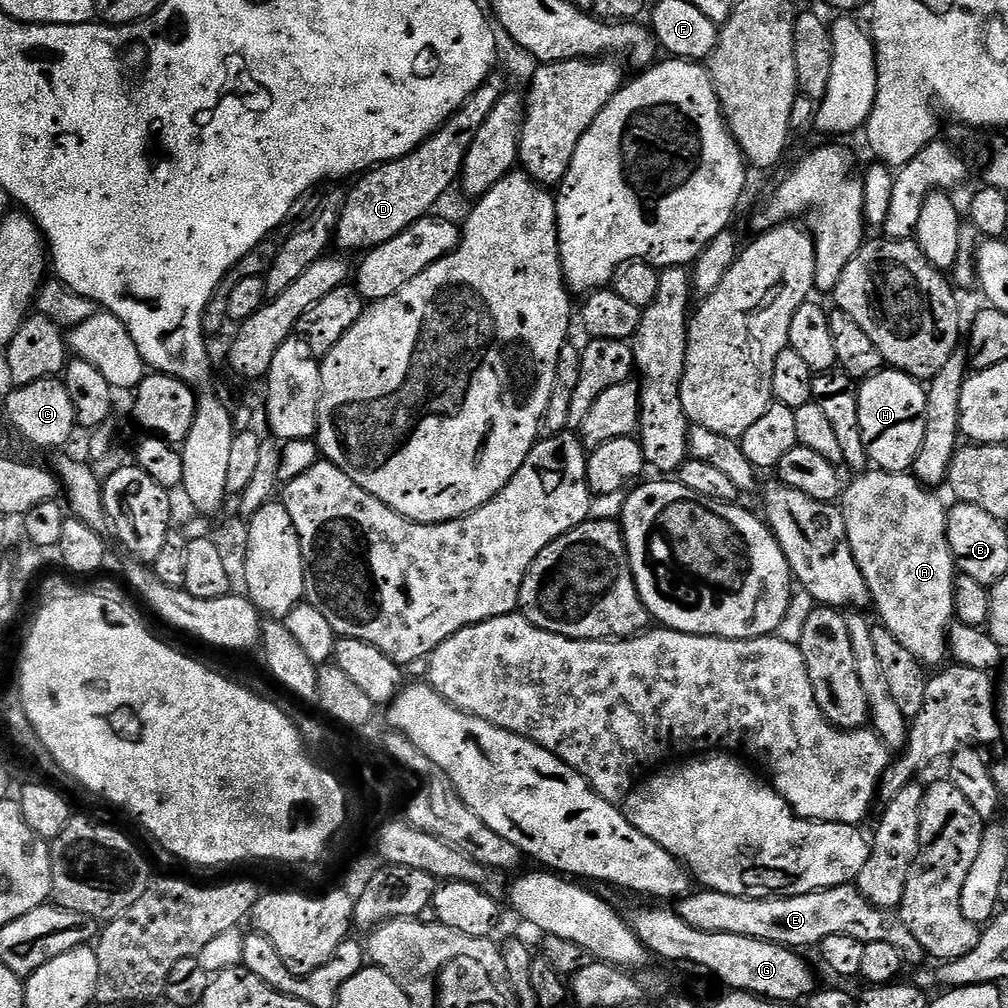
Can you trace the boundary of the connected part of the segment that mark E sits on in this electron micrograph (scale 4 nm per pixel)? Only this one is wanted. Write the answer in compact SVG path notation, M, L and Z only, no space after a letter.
M852 882L810 894L773 896L770 900L742 898L711 890L698 892L679 901L678 914L690 926L706 930L706 934L742 934L746 938L758 938L762 942L781 944L784 948L797 950L805 950L811 944L812 947L818 946L834 934L846 934L850 938L858 938L858 942L864 945L870 942L890 942L890 946L898 946L898 950L904 952L905 961L909 965L926 960L924 948L918 938L906 930L899 915L868 901Z

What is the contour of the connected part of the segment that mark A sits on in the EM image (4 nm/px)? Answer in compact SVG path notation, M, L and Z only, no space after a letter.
M868 470L863 474L855 477L856 481L852 485L845 487L842 492L842 511L844 513L844 521L846 522L846 532L848 541L852 546L858 566L862 570L862 574L866 578L866 584L872 595L872 604L876 612L880 615L879 623L886 630L890 630L890 634L894 634L894 638L898 638L898 642L902 642L902 646L906 646L906 650L910 650L910 654L914 654L914 658L918 658L921 664L931 666L931 664L943 665L949 659L948 651L948 634L954 623L956 614L956 606L954 604L954 596L956 594L956 577L958 569L956 559L950 550L950 538L948 537L948 508L946 504L936 497L937 493L933 489L923 485L916 479L915 475L905 474L902 472L881 472L879 470Z

